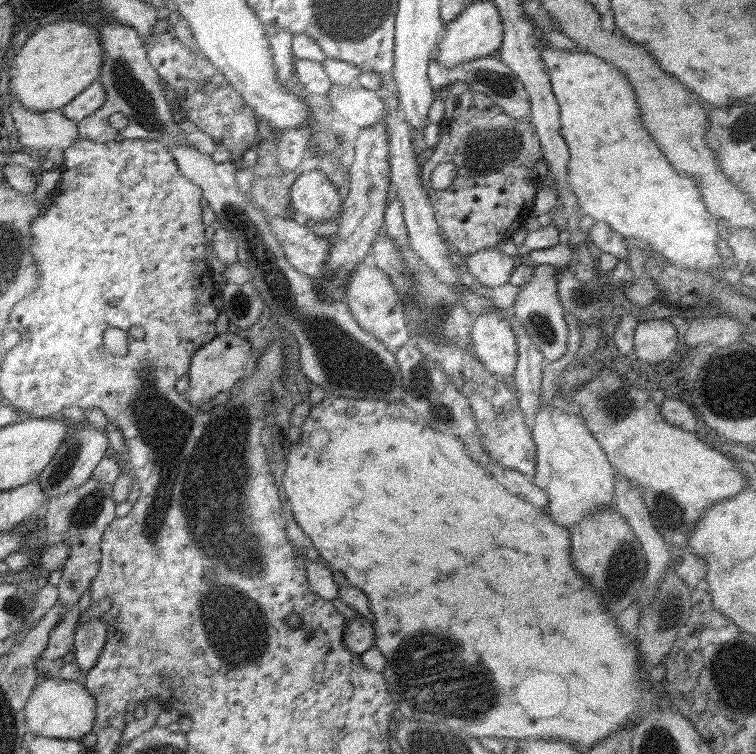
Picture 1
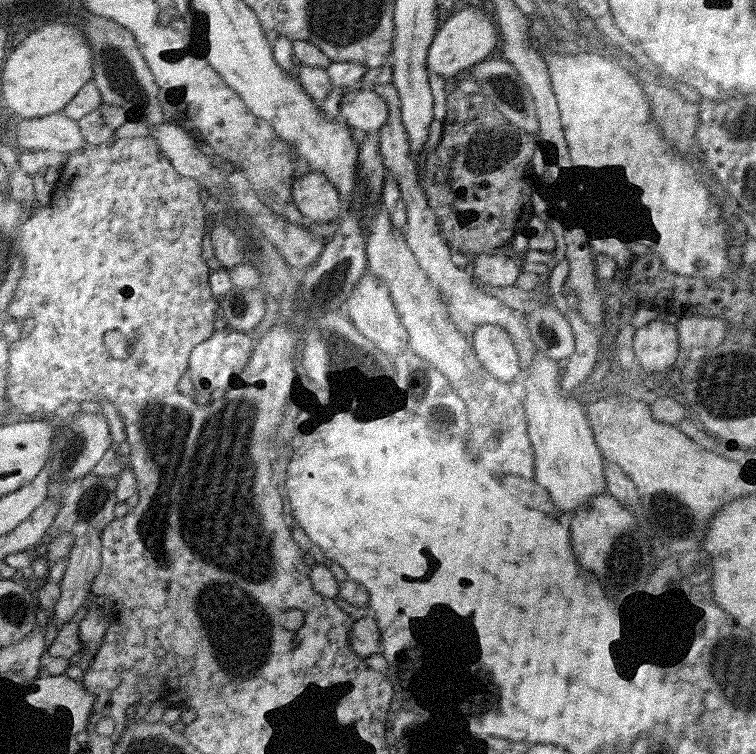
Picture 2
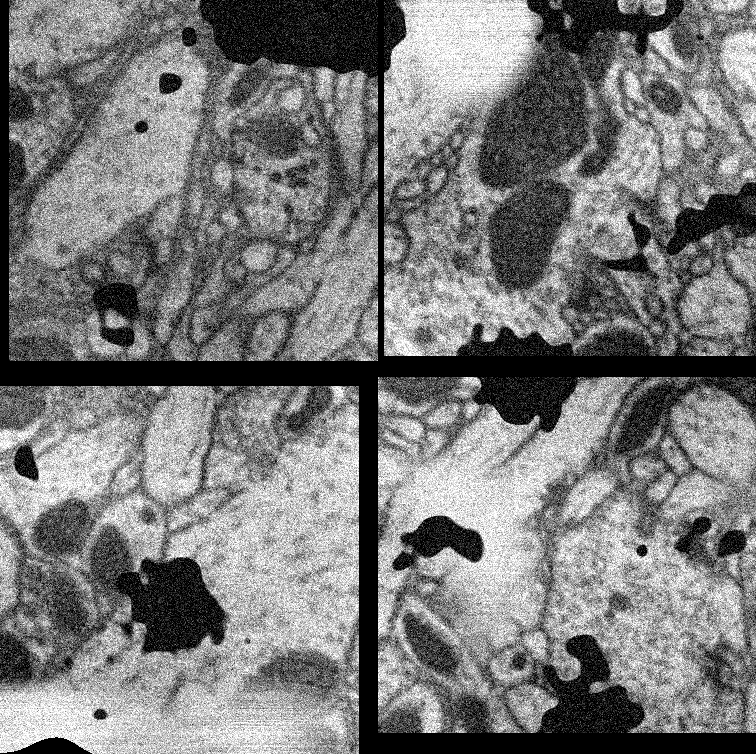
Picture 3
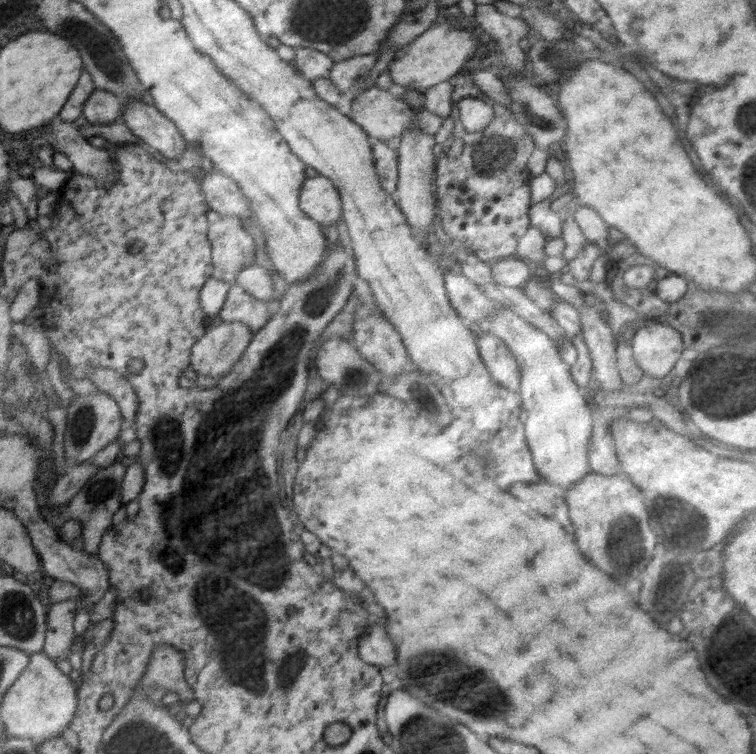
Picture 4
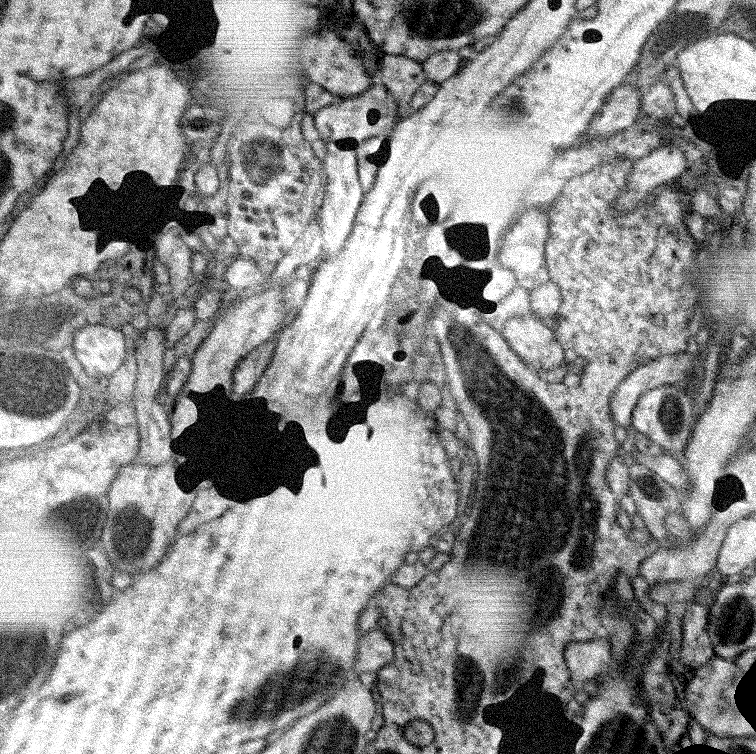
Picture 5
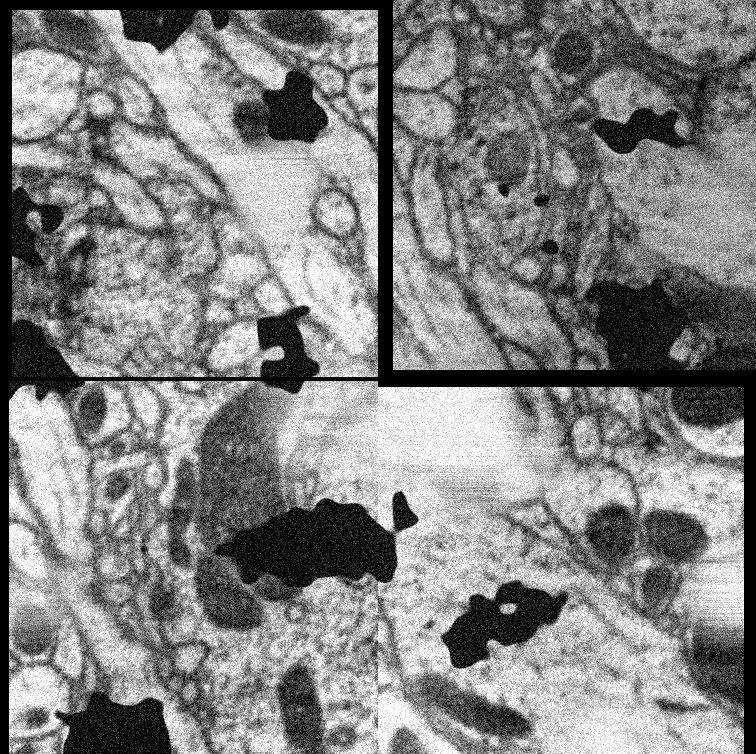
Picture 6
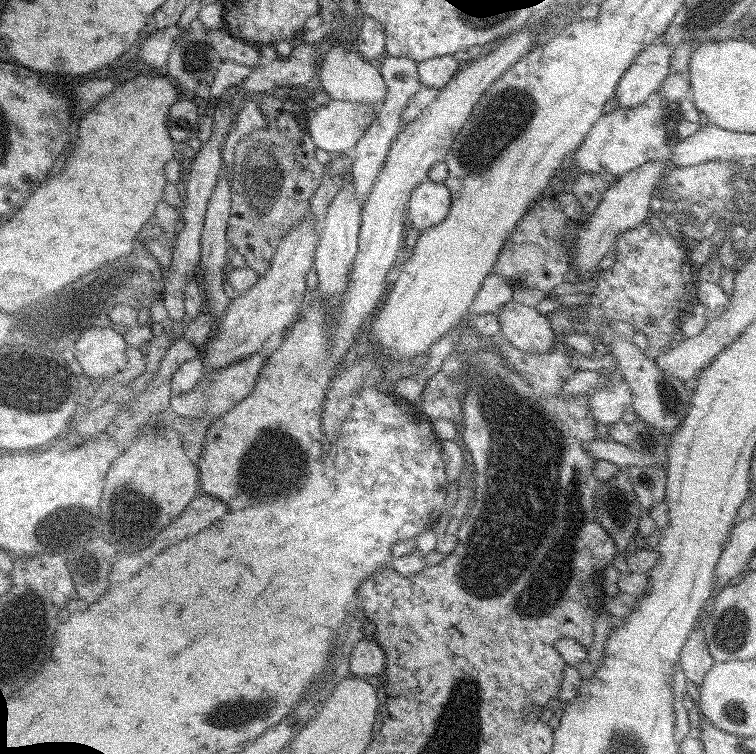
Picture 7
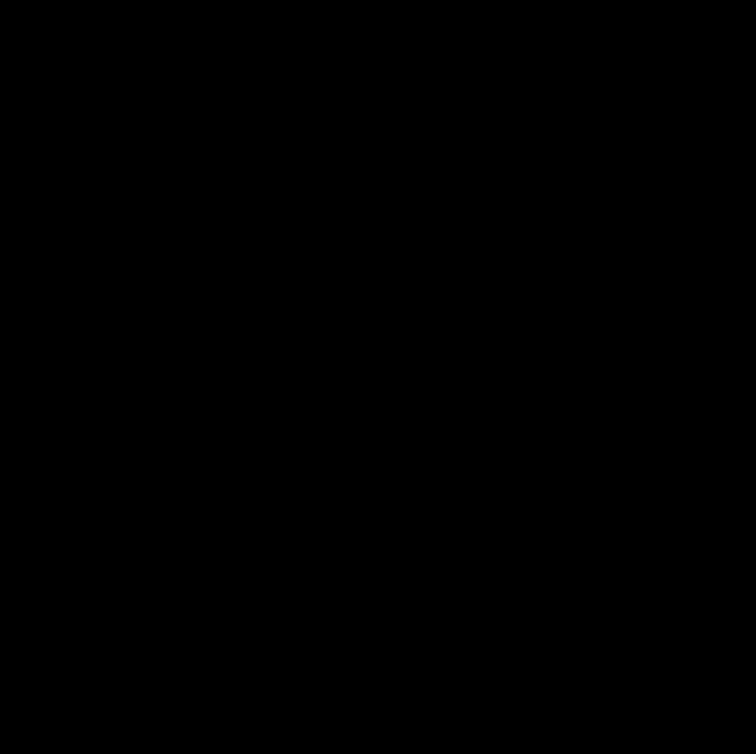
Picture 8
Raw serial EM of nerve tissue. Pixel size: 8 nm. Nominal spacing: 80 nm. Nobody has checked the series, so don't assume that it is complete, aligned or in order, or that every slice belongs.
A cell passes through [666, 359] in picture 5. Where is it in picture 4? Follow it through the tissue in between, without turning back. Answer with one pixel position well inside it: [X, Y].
[105, 379]

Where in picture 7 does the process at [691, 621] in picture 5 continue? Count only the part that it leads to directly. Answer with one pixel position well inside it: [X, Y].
[695, 659]

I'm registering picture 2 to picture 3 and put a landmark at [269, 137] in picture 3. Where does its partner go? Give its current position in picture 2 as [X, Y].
[495, 153]

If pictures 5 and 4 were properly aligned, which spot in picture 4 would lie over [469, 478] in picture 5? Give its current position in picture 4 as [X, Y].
[286, 478]

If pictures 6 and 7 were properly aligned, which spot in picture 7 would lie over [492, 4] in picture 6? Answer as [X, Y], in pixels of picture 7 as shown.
[277, 12]

